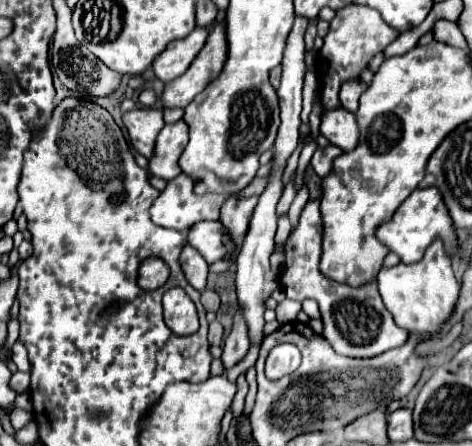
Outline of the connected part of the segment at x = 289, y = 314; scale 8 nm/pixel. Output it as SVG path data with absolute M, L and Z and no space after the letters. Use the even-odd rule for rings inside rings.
M282 300L276 308L276 314L278 314L278 322L290 322L296 318L296 314L300 312L300 304L296 300Z

